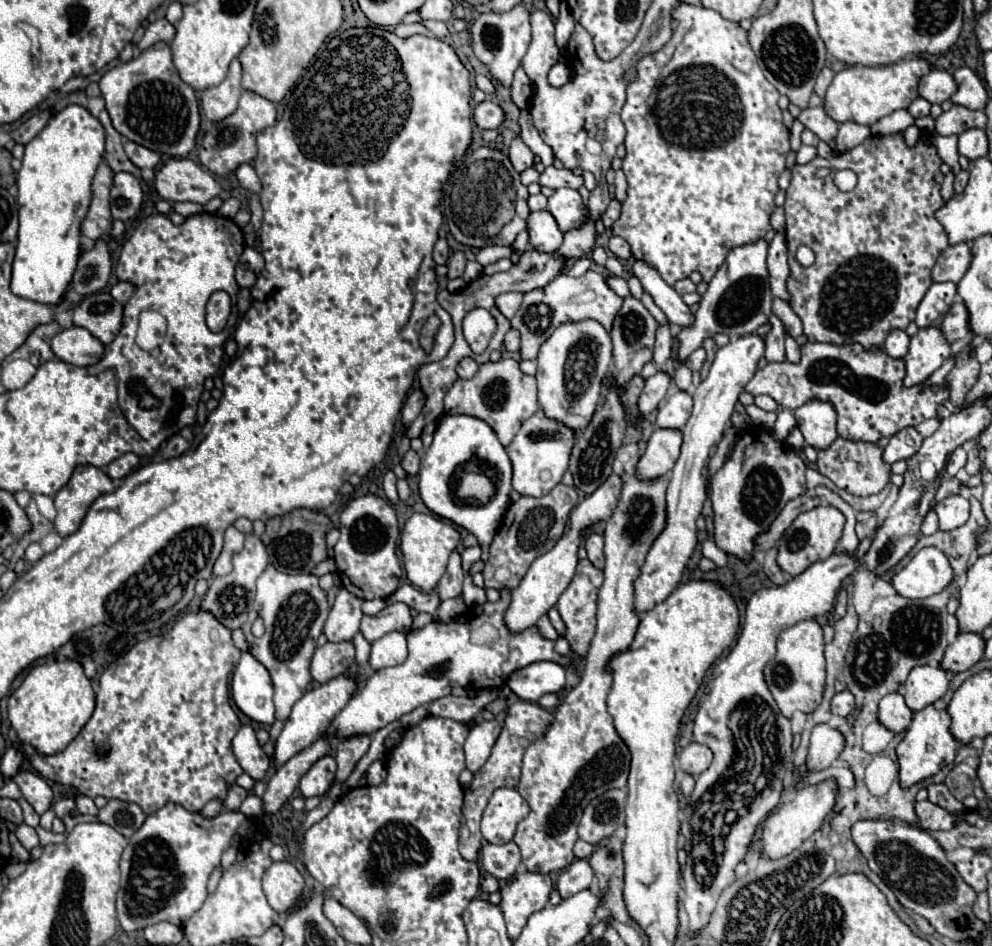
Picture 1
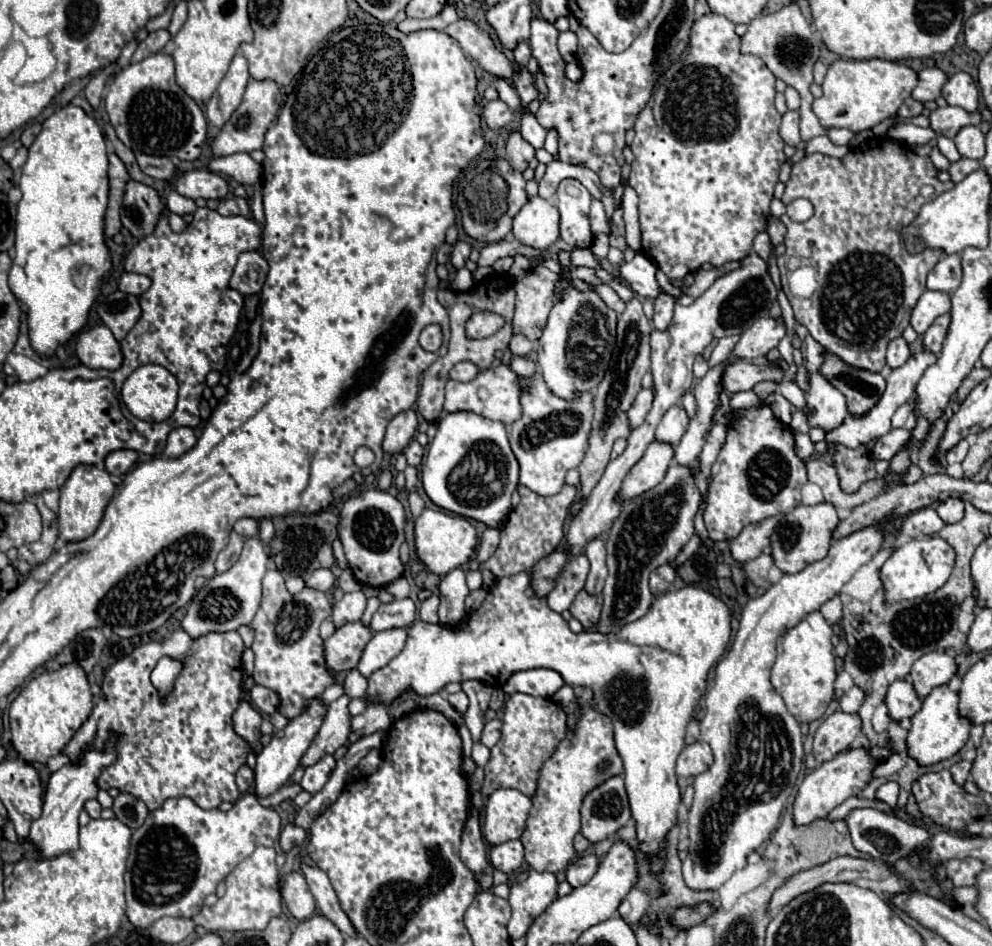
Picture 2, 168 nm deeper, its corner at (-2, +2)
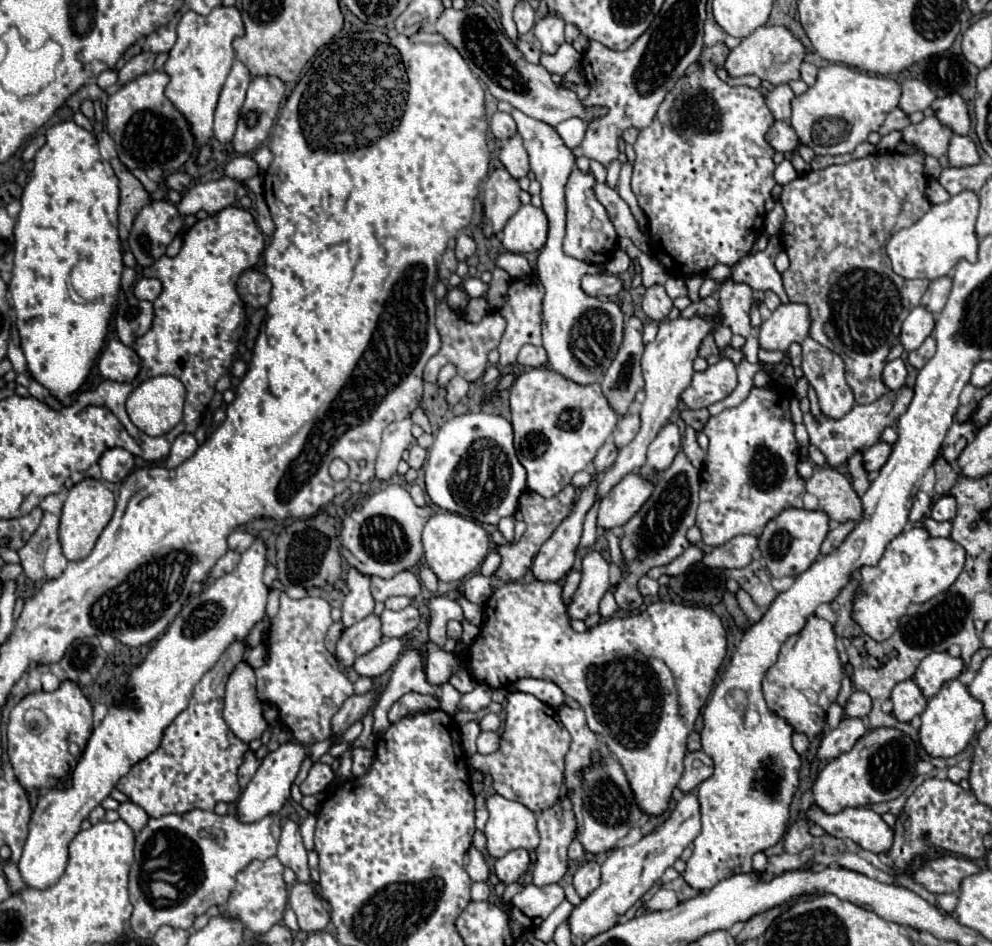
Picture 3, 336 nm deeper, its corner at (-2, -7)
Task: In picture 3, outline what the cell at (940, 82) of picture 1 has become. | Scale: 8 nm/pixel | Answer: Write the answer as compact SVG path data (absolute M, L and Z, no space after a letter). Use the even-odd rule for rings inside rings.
M906 80L902 82L902 98L900 98L900 108L906 114L918 112L918 110L926 110L932 106L932 102L936 100L936 94L930 90L928 84L920 82L920 80Z

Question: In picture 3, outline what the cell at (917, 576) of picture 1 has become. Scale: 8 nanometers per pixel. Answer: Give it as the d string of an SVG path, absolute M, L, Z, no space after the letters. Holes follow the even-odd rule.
M914 526L896 536L876 566L860 568L862 582L854 600L854 620L862 630L882 642L892 636L898 620L910 604L922 604L954 584L964 568L964 548L950 538L932 538L922 526Z

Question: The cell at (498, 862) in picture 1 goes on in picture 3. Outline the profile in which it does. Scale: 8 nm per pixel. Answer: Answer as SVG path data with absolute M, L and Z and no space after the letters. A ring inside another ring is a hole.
M512 850L506 856L496 860L494 872L500 878L500 882L510 884L510 882L516 882L522 872L528 870L528 864L530 864L528 850Z

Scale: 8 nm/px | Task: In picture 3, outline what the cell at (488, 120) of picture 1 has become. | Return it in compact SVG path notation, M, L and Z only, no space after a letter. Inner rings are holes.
M496 112L490 120L490 130L492 134L498 138L498 140L508 140L516 134L516 124L514 124L514 118L510 114L504 114L504 112Z

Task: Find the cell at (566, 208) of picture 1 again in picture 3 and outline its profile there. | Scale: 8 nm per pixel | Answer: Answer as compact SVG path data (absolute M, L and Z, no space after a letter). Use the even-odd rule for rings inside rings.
M578 168L572 170L568 184L566 184L566 238L564 238L564 252L572 258L578 258L582 262L590 264L604 264L612 258L614 248L616 248L616 232L614 226L604 210L604 206L594 198L592 192L594 186L594 176L584 174Z

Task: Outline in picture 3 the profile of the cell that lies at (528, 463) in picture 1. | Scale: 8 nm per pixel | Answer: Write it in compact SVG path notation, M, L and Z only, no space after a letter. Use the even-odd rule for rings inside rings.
M526 368L516 376L510 388L510 408L512 408L512 428L514 428L514 448L520 464L528 472L528 488L538 492L542 498L556 496L564 486L570 484L572 476L580 470L586 470L592 464L598 448L610 438L618 414L608 406L598 384L580 386L548 368Z

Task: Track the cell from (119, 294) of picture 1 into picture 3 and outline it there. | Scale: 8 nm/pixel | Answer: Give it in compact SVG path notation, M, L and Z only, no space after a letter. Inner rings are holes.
M142 278L134 284L134 296L138 300L154 300L162 292L162 284L156 278Z

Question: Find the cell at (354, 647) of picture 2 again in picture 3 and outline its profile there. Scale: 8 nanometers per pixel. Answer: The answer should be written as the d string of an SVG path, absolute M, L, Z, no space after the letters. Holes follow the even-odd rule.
M370 614L342 632L336 644L336 660L340 666L350 668L358 656L370 652L380 642L382 642L380 620L374 614Z

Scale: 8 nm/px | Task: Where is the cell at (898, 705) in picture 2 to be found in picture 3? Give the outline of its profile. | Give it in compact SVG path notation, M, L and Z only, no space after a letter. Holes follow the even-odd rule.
M904 680L894 686L890 700L894 702L894 718L900 722L910 722L914 716L920 716L926 708L926 698L912 680Z

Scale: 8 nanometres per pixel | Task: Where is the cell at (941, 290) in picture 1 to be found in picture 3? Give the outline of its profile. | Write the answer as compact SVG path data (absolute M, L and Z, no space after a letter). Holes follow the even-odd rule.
M916 306L902 324L900 342L906 350L916 350L934 330L934 314L922 306Z

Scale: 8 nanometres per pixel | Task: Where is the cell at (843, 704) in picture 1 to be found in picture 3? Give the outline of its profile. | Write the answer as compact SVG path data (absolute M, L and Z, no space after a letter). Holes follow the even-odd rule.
M854 690L844 706L844 712L846 712L846 716L852 716L852 718L864 718L864 716L868 716L870 708L872 708L870 696L866 692Z

